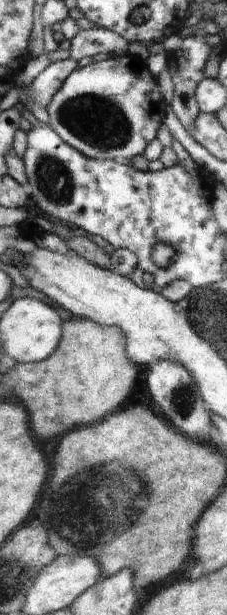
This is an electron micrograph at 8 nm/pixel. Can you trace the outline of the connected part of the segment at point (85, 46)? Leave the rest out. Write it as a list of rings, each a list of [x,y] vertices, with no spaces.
[[[93,27],[80,30],[71,40],[71,56],[77,62],[85,56],[109,54],[121,56],[127,52],[127,41],[116,32],[103,27]]]

